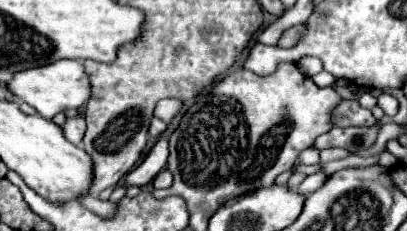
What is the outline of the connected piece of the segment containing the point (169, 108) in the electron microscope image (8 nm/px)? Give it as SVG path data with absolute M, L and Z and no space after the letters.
M164 98L164 100L160 100L160 102L156 104L154 114L168 124L168 122L178 114L180 108L182 108L182 102L180 102L180 100L176 100L176 98Z

